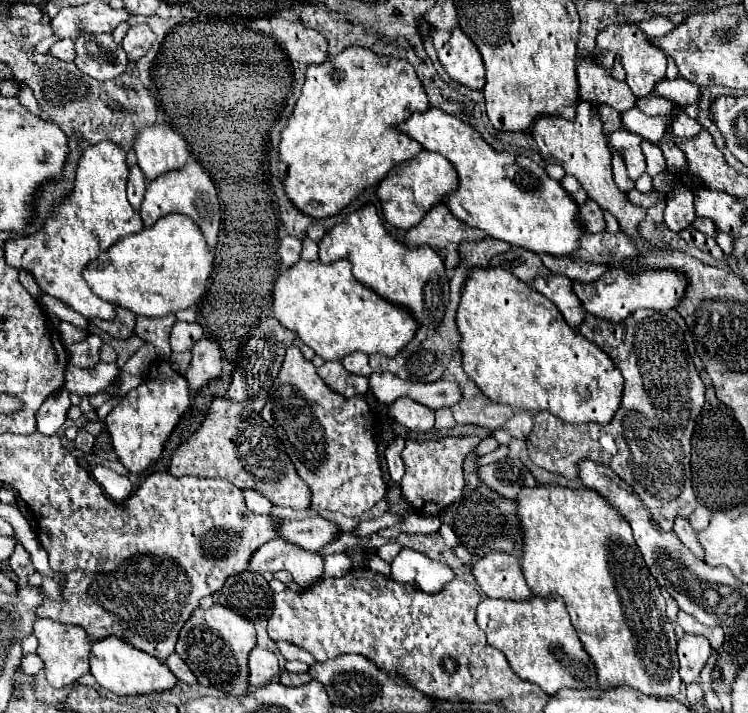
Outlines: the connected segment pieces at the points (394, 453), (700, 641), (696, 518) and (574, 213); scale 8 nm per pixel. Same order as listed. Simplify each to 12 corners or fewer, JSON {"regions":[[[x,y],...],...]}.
{"regions":[[[398,437],[386,447],[384,461],[390,479],[402,481],[406,471],[400,457],[404,439]],[[684,635],[678,641],[680,677],[698,681],[712,655],[706,637]],[[702,505],[688,517],[696,531],[704,529],[710,519],[710,511]],[[436,107],[400,131],[456,167],[452,215],[574,257],[586,227],[560,181]]]}

